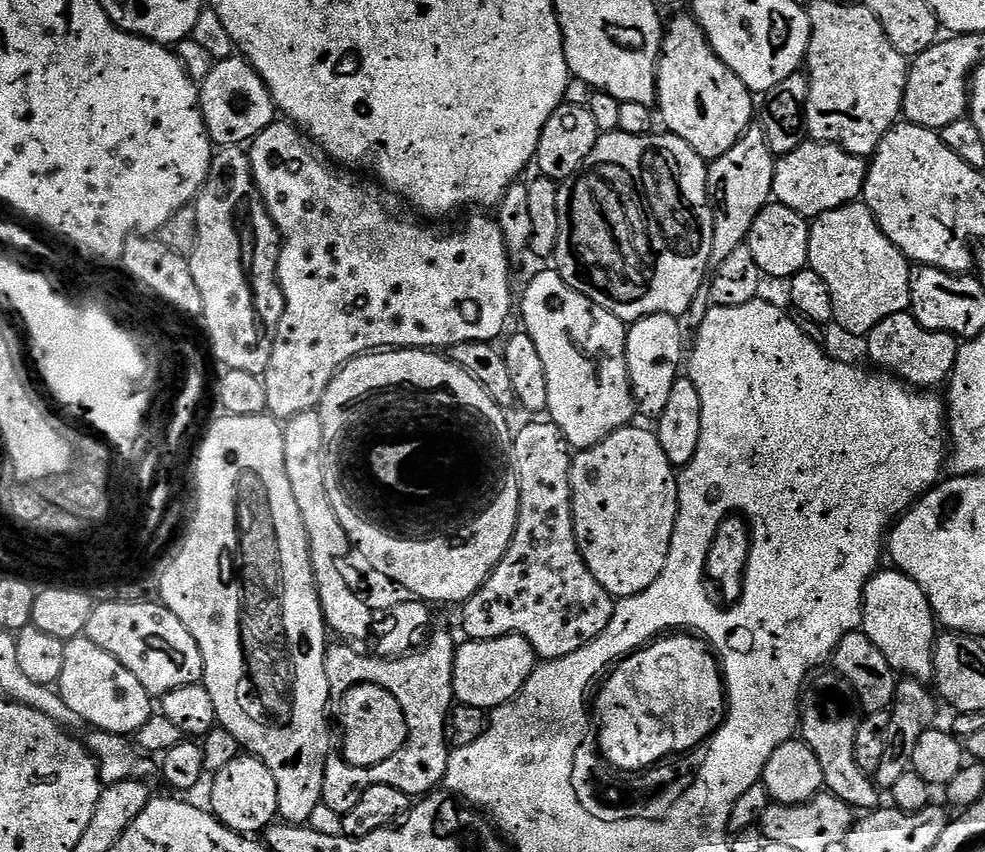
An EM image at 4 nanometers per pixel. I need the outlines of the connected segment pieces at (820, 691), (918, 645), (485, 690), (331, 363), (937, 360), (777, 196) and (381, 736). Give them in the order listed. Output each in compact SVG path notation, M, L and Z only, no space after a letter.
M821 671L820 677L809 679L806 684L806 691L800 697L800 706L798 709L798 732L805 744L814 750L818 762L822 762L822 774L824 775L824 788L833 796L837 796L842 802L846 802L857 813L867 814L876 811L881 807L882 796L881 789L876 787L873 777L866 775L862 766L858 766L858 758L854 758L854 738L860 725L856 708L858 709L858 700L852 690L852 685L843 678L838 678L835 671Z
M877 571L868 579L864 591L864 623L862 631L868 635L870 642L886 654L886 662L897 674L903 674L917 682L933 679L932 654L938 639L938 621L932 615L932 607L922 594L922 586L914 582L904 572Z
M503 636L489 640L465 639L456 649L452 667L452 695L457 705L491 710L514 700L526 686L536 668L534 646L521 636Z
M291 122L266 126L250 141L247 154L256 188L282 241L284 313L278 322L270 366L262 377L268 412L275 419L287 422L292 416L319 409L332 379L359 356L401 348L451 350L458 342L492 342L503 333L508 316L514 312L512 268L502 230L491 215L476 214L480 216L472 216L444 233L387 212L378 197L343 176L348 174L329 163Z
M911 311L899 312L874 326L874 330L869 332L868 357L869 361L876 364L875 367L880 370L887 370L896 379L904 381L905 384L916 390L936 390L936 387L943 385L951 377L954 370L956 355L960 349L957 337L952 336L949 332L935 332L926 330L921 324L912 317Z
M805 142L790 154L776 160L772 194L775 203L794 210L799 216L815 218L830 210L861 199L868 177L869 161L862 156L851 156L838 144Z
M370 678L350 680L350 684L346 684L338 694L330 697L330 704L336 735L334 754L338 762L354 762L354 764L376 762L376 768L380 766L382 772L388 760L410 752L410 736L412 736L410 708L404 708L402 696L386 688L382 682Z

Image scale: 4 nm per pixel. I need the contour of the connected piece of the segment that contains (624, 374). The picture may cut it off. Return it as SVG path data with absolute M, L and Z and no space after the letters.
M555 270L540 272L529 282L528 289L524 292L524 305L521 308L519 305L518 312L522 317L523 331L527 332L530 338L534 338L534 347L538 350L538 355L542 358L543 364L546 365L546 383L548 393L550 394L547 415L550 417L551 423L558 425L562 430L562 434L568 439L569 445L576 450L593 448L595 444L602 442L607 436L614 434L620 428L629 427L633 423L632 416L635 417L637 411L636 400L632 397L632 383L628 377L628 363L626 362L628 328L625 321L619 320L614 314L610 314L610 310L606 310L602 306L590 302L590 298L578 294L578 290L566 286L566 282L561 278L560 273Z

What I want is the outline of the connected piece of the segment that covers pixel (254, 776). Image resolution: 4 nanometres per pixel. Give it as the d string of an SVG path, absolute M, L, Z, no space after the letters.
M241 754L211 779L210 811L216 819L241 834L260 834L272 827L278 816L278 786L272 771L257 756Z

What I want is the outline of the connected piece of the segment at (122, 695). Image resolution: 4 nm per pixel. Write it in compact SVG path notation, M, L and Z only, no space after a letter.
M87 634L64 641L64 649L66 659L62 662L58 691L66 706L70 706L70 710L74 710L74 714L78 714L78 718L82 718L85 725L102 732L113 732L126 737L131 737L139 732L142 726L146 726L146 722L154 714L153 697L148 695L142 682L138 682L138 678L134 678L134 674L130 674L130 670L126 670L126 666L122 666L118 658L114 658L114 654L106 654L102 646L94 646L94 642L90 642Z

